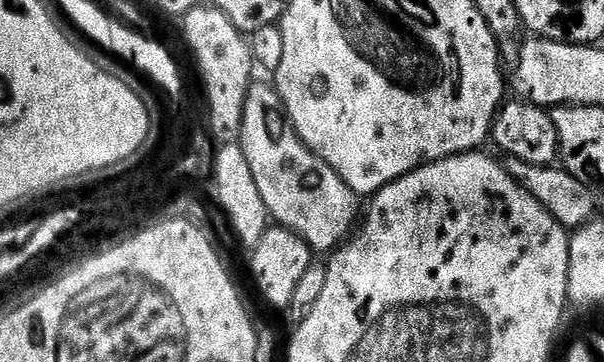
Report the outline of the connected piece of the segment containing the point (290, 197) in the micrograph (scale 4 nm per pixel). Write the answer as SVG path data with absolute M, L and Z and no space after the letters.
M254 83L249 86L239 144L243 155L247 155L247 163L251 163L251 175L255 175L259 195L263 195L263 203L269 216L278 226L298 233L310 249L318 254L336 250L354 232L359 221L358 194L353 193L351 187L347 187L347 183L343 183L343 179L339 179L339 175L335 175L335 171L303 143L295 127L289 122L289 116L285 114L283 99L272 84Z

